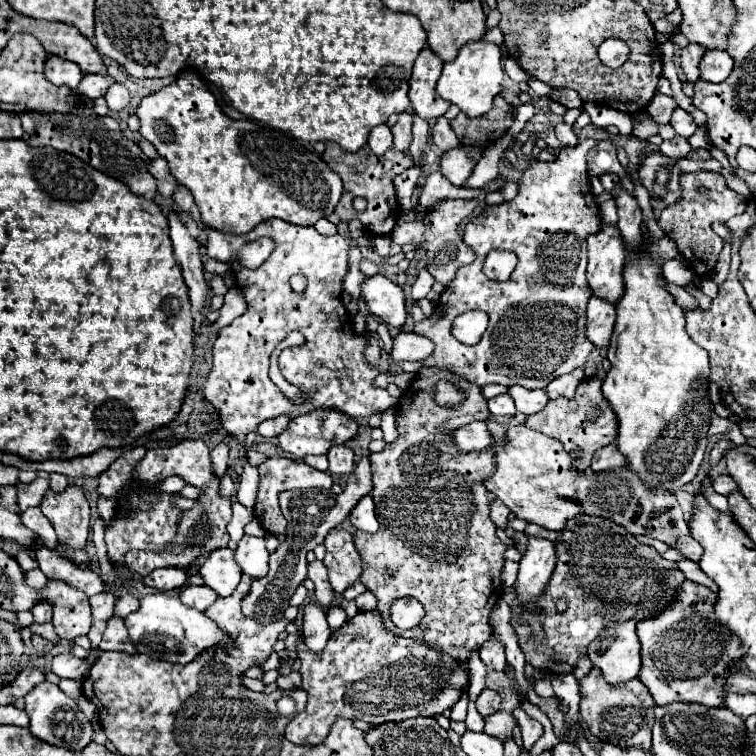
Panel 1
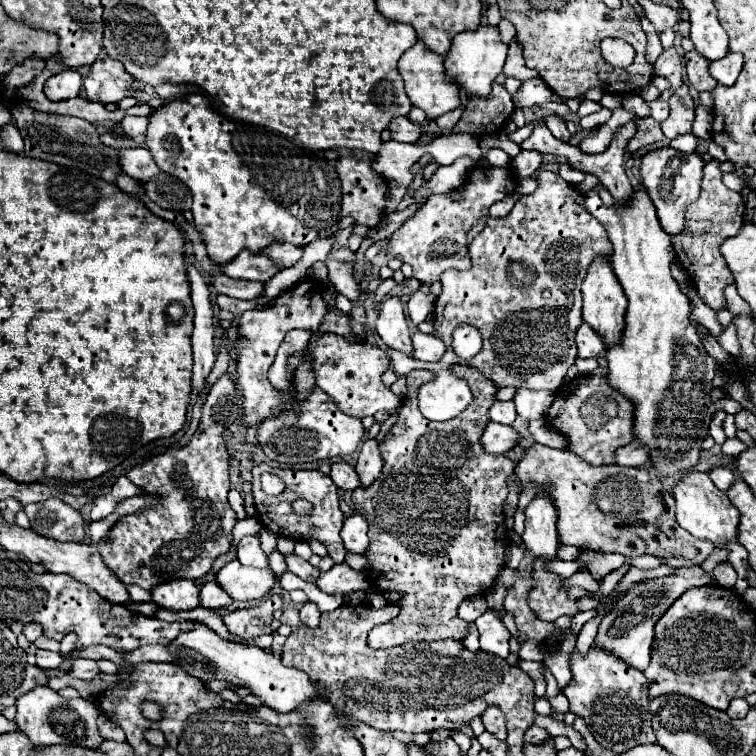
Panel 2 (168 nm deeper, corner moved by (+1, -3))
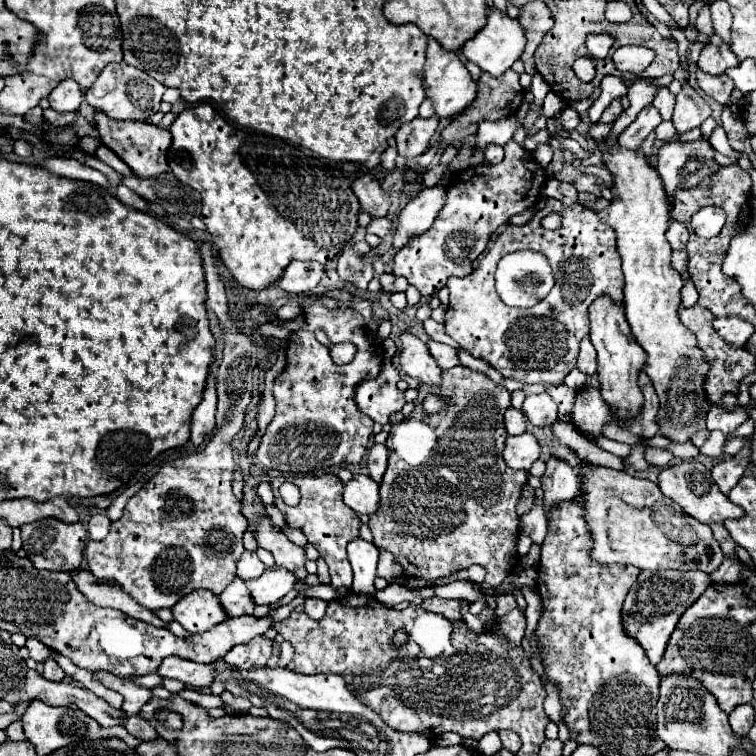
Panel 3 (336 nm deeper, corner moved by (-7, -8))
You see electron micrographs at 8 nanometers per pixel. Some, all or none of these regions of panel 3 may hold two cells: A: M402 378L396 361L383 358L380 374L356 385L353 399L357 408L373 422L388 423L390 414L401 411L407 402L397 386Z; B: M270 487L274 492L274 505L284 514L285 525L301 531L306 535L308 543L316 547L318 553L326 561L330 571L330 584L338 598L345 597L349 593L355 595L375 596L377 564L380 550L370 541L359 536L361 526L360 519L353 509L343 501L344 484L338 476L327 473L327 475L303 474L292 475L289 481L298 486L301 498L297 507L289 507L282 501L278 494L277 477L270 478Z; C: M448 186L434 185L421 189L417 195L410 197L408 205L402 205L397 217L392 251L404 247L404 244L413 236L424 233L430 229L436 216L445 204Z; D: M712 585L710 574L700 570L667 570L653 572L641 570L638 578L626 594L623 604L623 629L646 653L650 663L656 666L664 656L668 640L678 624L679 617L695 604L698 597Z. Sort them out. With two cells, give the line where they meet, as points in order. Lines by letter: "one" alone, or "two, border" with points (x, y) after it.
A: one
B: two, border (359, 536), (356, 536), (346, 546), (346, 555), (352, 570), (352, 592)
C: one
D: one

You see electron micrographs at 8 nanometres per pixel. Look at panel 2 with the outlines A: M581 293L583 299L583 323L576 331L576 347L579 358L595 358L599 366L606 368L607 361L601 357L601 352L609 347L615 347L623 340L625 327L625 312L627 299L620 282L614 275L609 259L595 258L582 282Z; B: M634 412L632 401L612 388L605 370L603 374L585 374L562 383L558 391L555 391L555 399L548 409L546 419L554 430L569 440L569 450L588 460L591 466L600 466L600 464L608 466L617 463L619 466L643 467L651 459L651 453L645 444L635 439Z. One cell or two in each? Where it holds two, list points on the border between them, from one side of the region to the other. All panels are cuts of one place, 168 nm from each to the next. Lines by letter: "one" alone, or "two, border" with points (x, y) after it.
A: two, border (583, 323), (586, 323), (598, 336), (605, 348)
B: two, border (634, 439), (622, 445), (614, 453), (617, 462)

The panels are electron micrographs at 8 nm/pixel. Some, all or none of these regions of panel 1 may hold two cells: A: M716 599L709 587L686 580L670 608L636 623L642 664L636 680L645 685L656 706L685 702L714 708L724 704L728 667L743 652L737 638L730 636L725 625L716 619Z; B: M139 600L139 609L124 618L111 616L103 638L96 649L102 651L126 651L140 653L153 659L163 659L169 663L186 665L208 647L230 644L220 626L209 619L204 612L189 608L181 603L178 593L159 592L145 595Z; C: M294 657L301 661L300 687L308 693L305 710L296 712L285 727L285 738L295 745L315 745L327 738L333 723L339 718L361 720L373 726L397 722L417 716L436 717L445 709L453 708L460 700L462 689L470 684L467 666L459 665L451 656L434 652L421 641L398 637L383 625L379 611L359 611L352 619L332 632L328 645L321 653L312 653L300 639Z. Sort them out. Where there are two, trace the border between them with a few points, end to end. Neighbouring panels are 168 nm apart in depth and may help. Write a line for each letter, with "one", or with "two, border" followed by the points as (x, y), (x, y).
A: one
B: two, border (124, 618), (125, 631), (135, 650)
C: one

